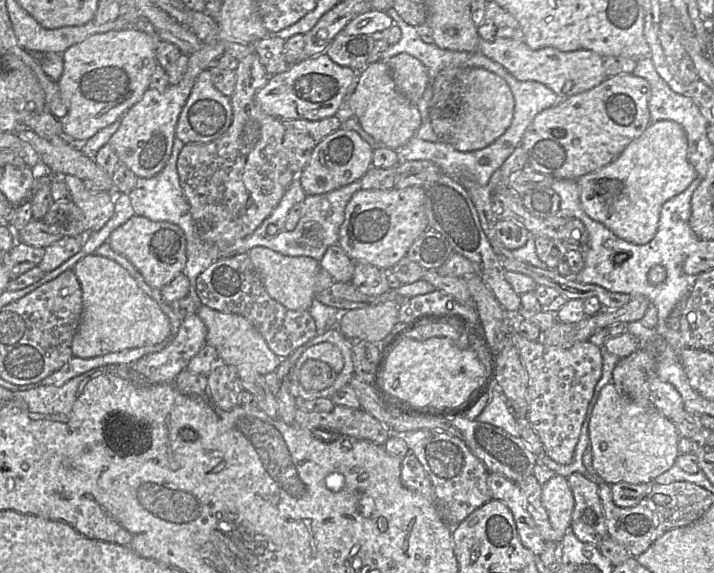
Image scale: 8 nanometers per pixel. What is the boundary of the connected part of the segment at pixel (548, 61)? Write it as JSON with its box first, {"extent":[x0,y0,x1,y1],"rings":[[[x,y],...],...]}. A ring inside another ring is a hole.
{"extent":[477,38,607,98],"rings":[[[480,38],[477,50],[502,65],[517,80],[540,82],[550,88],[559,98],[568,98],[587,91],[607,78],[603,57],[591,50],[562,52],[553,47],[532,50],[523,40],[510,38],[493,42]]]}

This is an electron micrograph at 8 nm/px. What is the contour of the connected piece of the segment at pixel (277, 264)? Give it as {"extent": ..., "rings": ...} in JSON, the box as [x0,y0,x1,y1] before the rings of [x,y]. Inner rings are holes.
{"extent":[248,246,320,310],"rings":[[[255,246],[248,255],[268,294],[290,310],[309,310],[315,298],[316,277],[320,262],[309,256],[285,256],[263,246]]]}

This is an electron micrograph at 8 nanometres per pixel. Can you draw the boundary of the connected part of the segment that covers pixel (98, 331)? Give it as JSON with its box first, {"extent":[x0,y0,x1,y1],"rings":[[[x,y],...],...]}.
{"extent":[72,253,169,356],"rings":[[[93,253],[78,261],[72,269],[82,289],[82,315],[72,340],[73,356],[102,356],[158,344],[169,336],[168,317],[120,264]]]}

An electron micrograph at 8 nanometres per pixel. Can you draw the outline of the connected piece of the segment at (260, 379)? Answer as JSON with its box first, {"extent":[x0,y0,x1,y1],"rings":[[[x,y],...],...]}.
{"extent":[196,304,282,418],"rings":[[[203,304],[198,306],[196,313],[207,328],[206,344],[216,349],[219,362],[235,367],[243,390],[257,399],[258,409],[272,418],[278,417],[275,395],[270,391],[264,377],[275,371],[282,359],[269,348],[259,331],[242,315],[223,313]]]}

